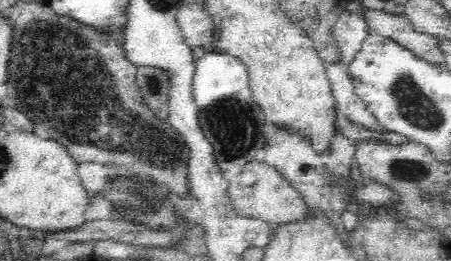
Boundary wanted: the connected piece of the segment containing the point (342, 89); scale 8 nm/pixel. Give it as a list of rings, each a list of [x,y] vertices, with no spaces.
[[[334,64],[327,68],[327,77],[331,84],[337,112],[352,125],[362,127],[371,134],[387,134],[388,130],[373,116],[365,102],[354,92],[350,82],[348,65]]]

